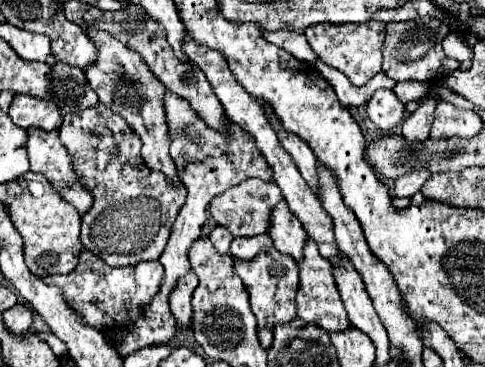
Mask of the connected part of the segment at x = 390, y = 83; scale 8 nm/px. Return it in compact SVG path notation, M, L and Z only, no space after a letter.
M321 60L315 62L315 68L319 70L319 74L321 74L329 84L333 84L333 88L335 88L335 92L337 92L337 98L339 98L341 104L347 106L347 108L359 108L359 106L367 104L367 100L371 98L371 94L373 94L375 90L379 90L379 88L393 90L393 86L397 84L395 80L391 80L391 78L387 78L383 72L379 72L379 74L377 74L375 78L371 78L365 86L357 88L357 86L351 86L351 82L349 82L339 70L327 66L327 64L321 62Z

